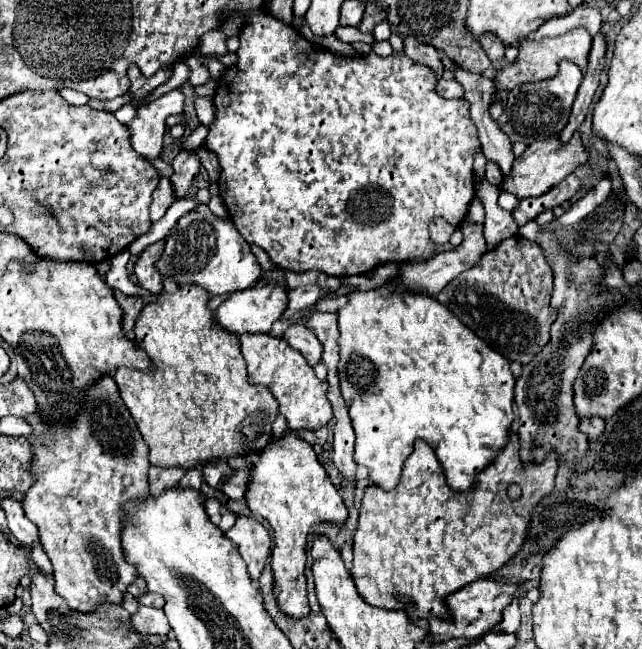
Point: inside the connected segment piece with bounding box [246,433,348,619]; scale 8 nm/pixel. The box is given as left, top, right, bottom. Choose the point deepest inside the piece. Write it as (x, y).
(289, 488)

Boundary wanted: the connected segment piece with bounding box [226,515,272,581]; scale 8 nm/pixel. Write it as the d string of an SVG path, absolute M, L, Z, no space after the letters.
M238 515L236 525L226 533L226 537L236 543L240 557L248 565L248 573L252 581L260 579L260 573L270 555L270 535L264 525L260 525L254 517Z

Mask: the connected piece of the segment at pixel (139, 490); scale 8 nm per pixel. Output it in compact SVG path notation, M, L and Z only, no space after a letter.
M102 377L92 385L92 389L86 391L80 415L72 427L48 427L42 423L38 413L28 415L26 421L34 429L28 439L34 447L32 473L36 475L36 483L26 493L22 505L28 519L38 525L40 543L52 561L56 593L64 597L72 609L82 613L90 613L104 603L122 605L122 597L128 591L128 585L138 579L138 569L130 565L122 553L122 509L132 501L144 501L150 497L150 463L148 445L144 443L126 405L122 403L114 379Z

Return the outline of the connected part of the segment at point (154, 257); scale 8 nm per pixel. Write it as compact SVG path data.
M158 241L158 243L146 247L144 253L140 255L136 267L134 267L134 273L138 277L138 285L148 289L150 293L160 293L162 291L162 277L160 277L158 269L154 267L154 263L158 261L162 251L164 251L164 241Z

